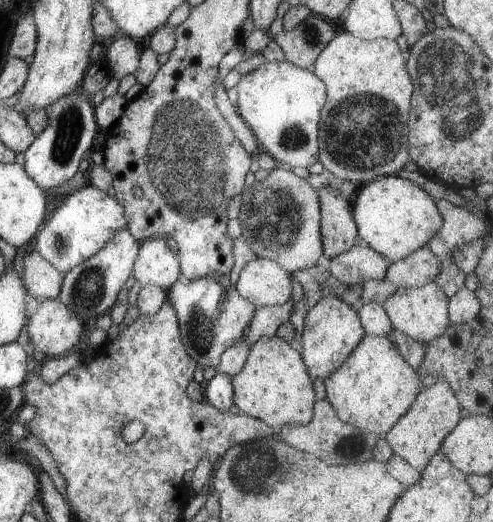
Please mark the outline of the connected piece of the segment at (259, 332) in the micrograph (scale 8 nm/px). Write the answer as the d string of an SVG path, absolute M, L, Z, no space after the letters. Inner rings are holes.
M291 297L286 304L257 308L243 340L252 345L260 338L274 337L278 328L290 320L293 304Z

